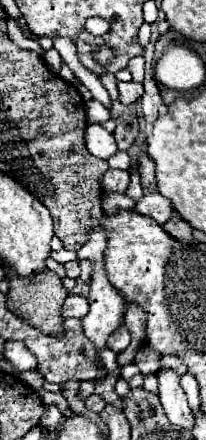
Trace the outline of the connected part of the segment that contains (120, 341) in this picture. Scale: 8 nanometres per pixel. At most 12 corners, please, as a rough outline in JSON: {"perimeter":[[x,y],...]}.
{"perimeter":[[124,324],[108,338],[108,348],[122,352],[130,344],[130,332]]}

